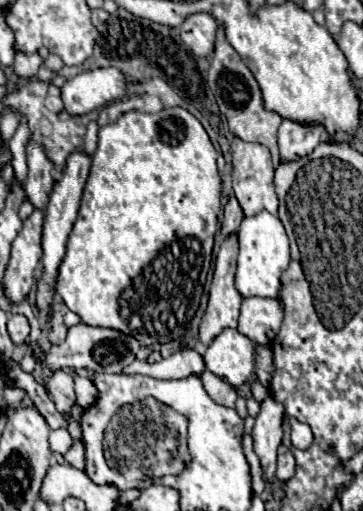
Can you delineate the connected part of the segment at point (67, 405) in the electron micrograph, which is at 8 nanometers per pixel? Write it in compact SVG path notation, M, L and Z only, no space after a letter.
M60 370L60 372L52 374L52 376L46 380L46 388L48 388L48 392L50 392L52 402L56 404L56 408L58 408L60 412L70 412L70 408L72 408L74 402L76 402L72 376Z

